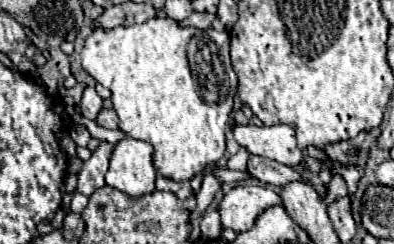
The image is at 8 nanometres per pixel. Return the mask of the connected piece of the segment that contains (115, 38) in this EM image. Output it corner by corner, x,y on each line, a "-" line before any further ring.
156,16
156,18
150,18
146,20
144,24
130,24
130,26
118,26
118,28
112,28
112,30
104,30
104,28
94,28
94,32
86,38
86,44
82,48
82,68
96,80
100,82
104,88
108,88
112,92
112,102
114,102
114,110
120,118
120,130
126,132
130,138
136,138
136,140
144,140
148,144
152,144
154,148
154,164
156,164
156,170
158,174
170,178
170,180
176,180
176,182
184,182
184,180
190,180
192,176
200,174
202,168
206,164
216,164
224,166
226,164
226,136
230,132
232,135
232,129
234,122
231,118
231,112
233,109
233,98
236,94
236,88
238,88
238,82
236,82
236,74
232,70
232,64
230,64
230,54
228,54
228,34
226,32
218,32
214,28
206,28
206,30
200,30
200,28
182,28
176,20
170,20
168,16

